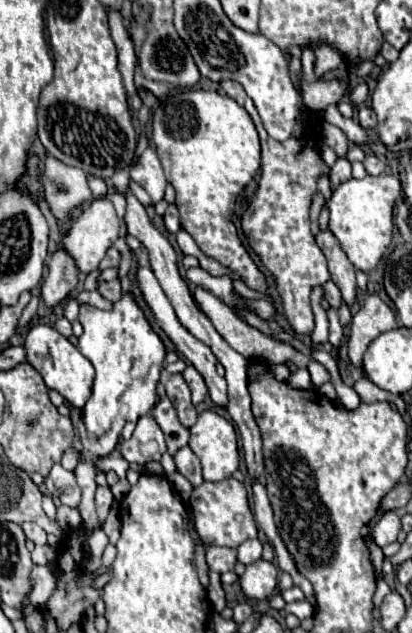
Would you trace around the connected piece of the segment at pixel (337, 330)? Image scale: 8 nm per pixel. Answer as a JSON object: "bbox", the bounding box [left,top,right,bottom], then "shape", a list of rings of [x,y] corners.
{"bbox":[327,307,343,347],"shape":[[[329,307],[327,309],[327,317],[329,317],[329,341],[331,341],[333,347],[337,347],[341,343],[341,337],[343,337],[343,327],[339,323],[337,309],[335,307]]]}

